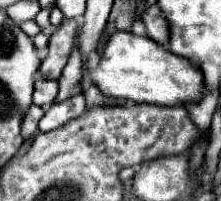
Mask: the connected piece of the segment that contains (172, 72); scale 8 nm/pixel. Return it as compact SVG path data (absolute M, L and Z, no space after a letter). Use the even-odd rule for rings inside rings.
M131 32L111 34L97 66L89 70L89 76L93 84L109 98L125 98L159 106L197 102L201 100L203 92L203 76L197 68L191 66L189 60L175 56L147 36L135 36Z

